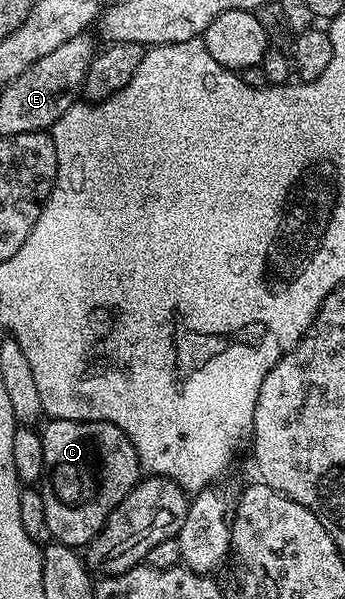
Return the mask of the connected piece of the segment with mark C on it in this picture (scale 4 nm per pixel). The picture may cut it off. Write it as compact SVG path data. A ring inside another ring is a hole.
M59 417L47 420L41 426L44 447L44 471L40 492L44 499L44 515L48 518L48 531L59 545L85 547L106 526L108 515L134 490L140 480L138 456L120 427L107 421L69 421Z

